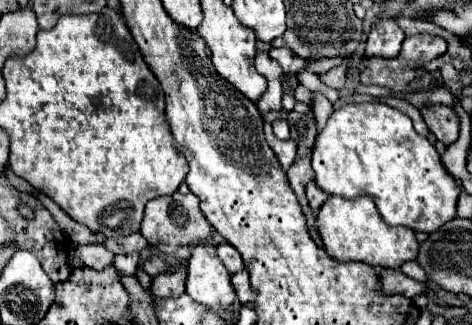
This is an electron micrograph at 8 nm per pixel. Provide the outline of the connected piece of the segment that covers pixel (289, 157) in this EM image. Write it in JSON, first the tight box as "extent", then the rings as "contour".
{"extent":[265,123,297,171],"contour":[[[265,123],[265,137],[267,137],[267,143],[269,147],[275,151],[275,155],[279,157],[281,161],[281,167],[283,171],[287,171],[295,159],[295,153],[297,153],[297,141],[279,141],[273,131],[271,131],[271,125]]]}

